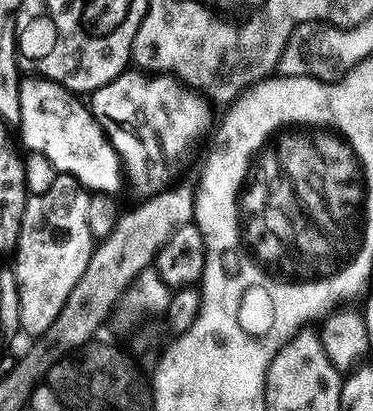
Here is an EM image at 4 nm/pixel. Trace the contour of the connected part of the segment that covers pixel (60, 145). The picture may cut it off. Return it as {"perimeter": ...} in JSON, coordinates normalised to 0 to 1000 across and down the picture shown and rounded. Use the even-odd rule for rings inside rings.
{"perimeter":[[[105,185],[67,187],[54,202],[54,294],[48,299],[54,336],[78,355],[72,363],[83,372],[123,380],[123,389],[145,399],[153,418],[185,423],[228,462],[260,472],[308,474],[314,470],[308,462],[332,443],[335,416],[327,411],[324,389],[311,365],[292,350],[279,314],[257,299],[244,265],[228,251],[223,258],[204,238],[212,236],[196,221],[153,207],[150,200],[134,200]]]}

